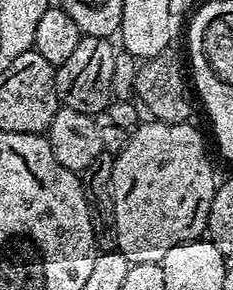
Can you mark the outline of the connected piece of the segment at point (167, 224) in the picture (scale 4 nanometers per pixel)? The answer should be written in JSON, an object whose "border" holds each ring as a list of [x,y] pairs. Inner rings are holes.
{"border":[[[148,119],[140,123],[127,137],[127,144],[114,153],[113,159],[113,206],[117,251],[125,254],[130,264],[153,262],[162,264],[165,254],[186,240],[200,239],[206,233],[209,206],[217,187],[203,136],[194,128],[194,123],[166,124],[164,120]]]}

